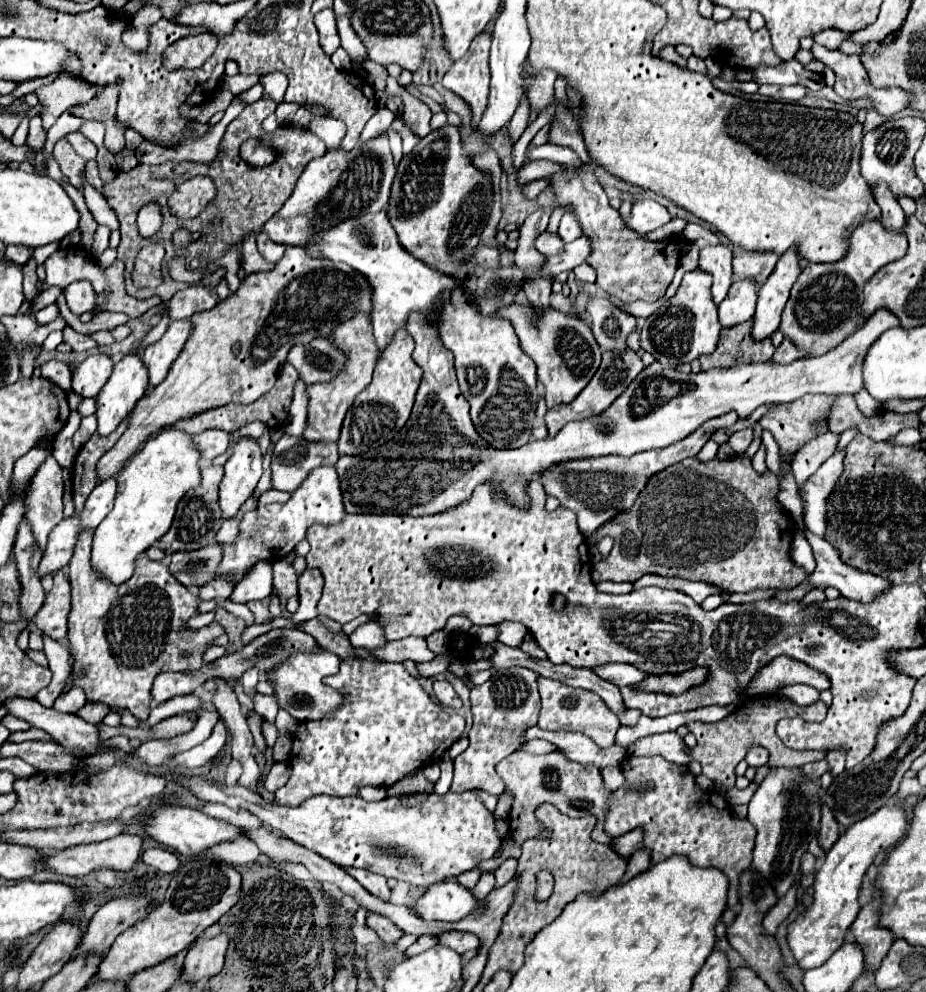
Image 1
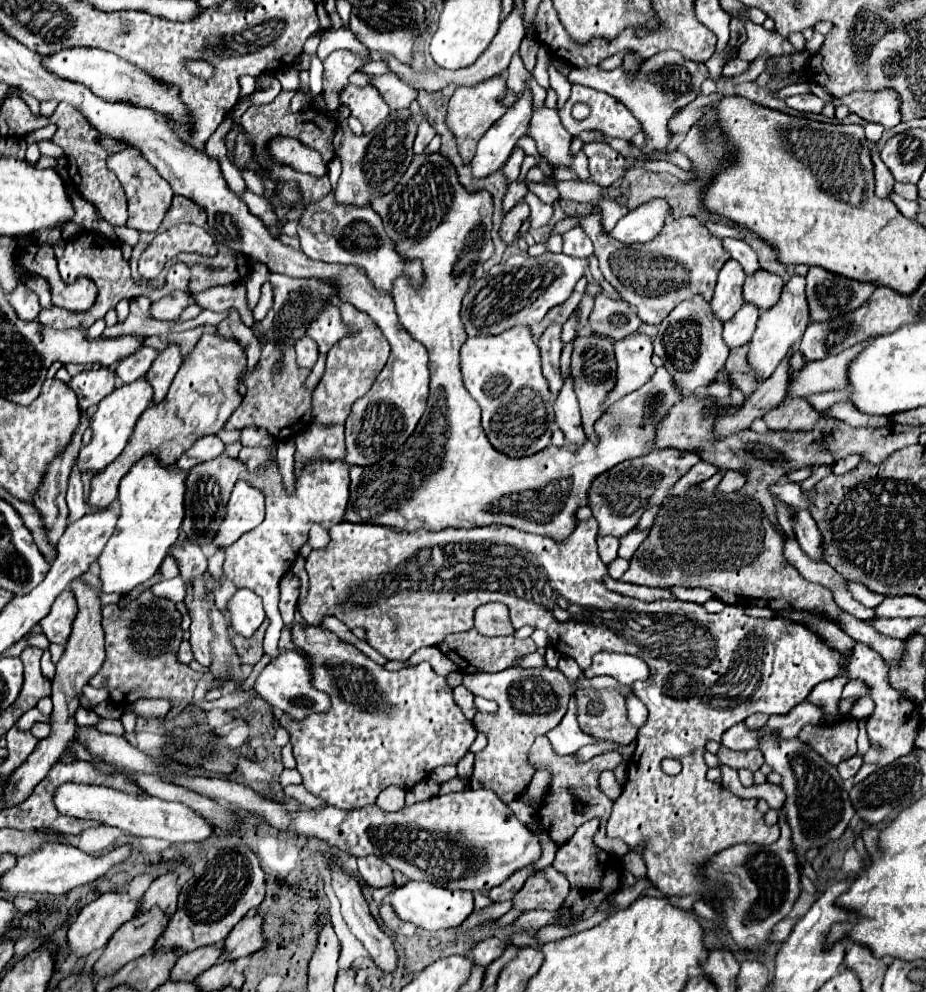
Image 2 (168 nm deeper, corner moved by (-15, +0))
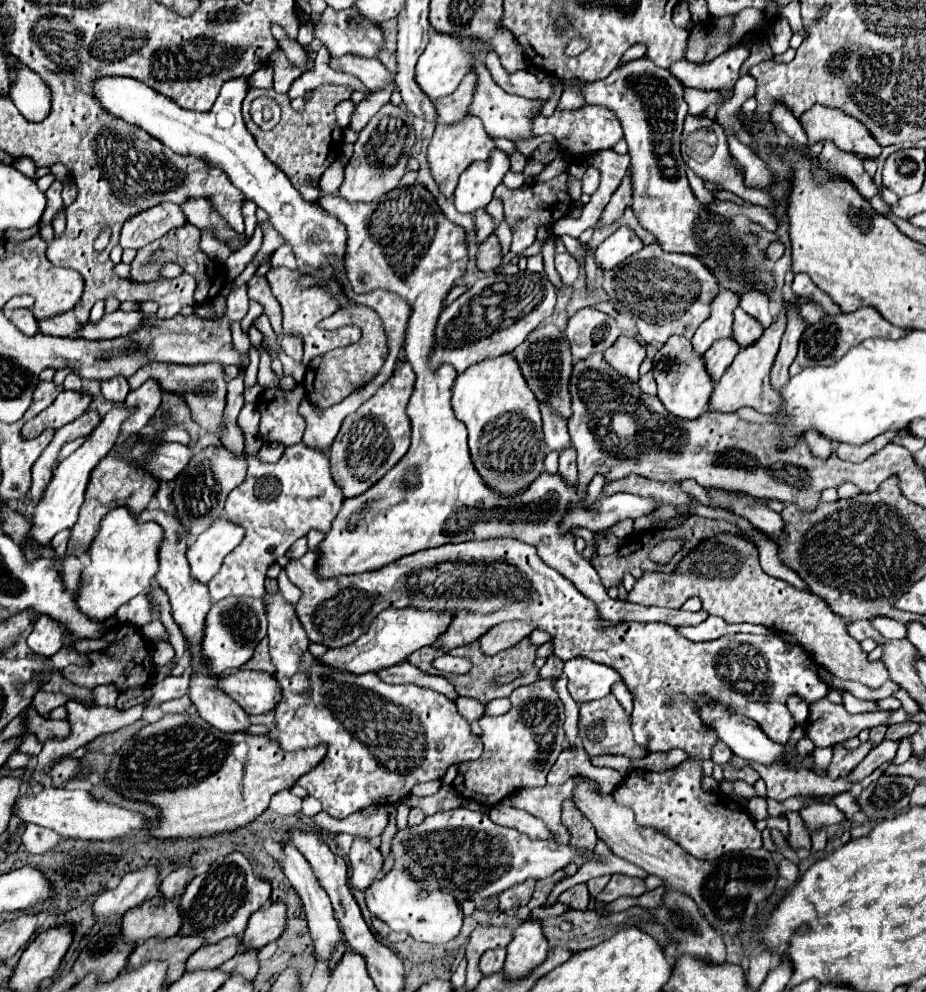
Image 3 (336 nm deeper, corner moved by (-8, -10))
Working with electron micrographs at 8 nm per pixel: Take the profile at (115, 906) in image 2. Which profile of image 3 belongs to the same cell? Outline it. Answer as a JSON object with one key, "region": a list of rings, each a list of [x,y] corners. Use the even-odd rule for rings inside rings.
{"region":[[[146,866],[136,872],[128,872],[114,890],[102,892],[94,902],[96,920],[108,920],[124,916],[126,910],[146,902],[158,894],[160,870],[156,866]]]}

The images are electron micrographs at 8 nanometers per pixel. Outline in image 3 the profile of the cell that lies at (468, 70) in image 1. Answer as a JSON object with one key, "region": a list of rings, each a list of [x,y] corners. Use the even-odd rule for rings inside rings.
{"region":[[[466,116],[462,122],[458,122],[456,126],[444,126],[444,124],[438,124],[436,130],[434,130],[434,136],[432,136],[432,142],[428,146],[428,166],[430,166],[430,174],[434,178],[434,182],[438,184],[440,192],[450,198],[456,190],[456,184],[458,184],[458,178],[460,174],[472,164],[472,162],[482,162],[482,160],[488,160],[490,154],[492,154],[492,148],[494,146],[494,140],[486,134],[480,118],[472,118],[472,116]]]}

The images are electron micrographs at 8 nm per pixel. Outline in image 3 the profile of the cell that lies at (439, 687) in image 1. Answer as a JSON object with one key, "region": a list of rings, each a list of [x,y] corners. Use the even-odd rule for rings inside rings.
{"region":[[[458,698],[456,700],[456,706],[460,710],[460,714],[470,722],[472,726],[472,732],[476,736],[480,736],[480,726],[478,726],[478,720],[484,716],[486,712],[486,706],[480,702],[480,700],[472,700],[472,698]]]}

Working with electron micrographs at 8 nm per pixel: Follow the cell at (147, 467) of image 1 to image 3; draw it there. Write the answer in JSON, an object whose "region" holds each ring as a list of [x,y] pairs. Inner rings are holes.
{"region":[[[124,508],[110,510],[110,514],[102,520],[98,534],[94,536],[88,556],[90,566],[82,570],[80,586],[76,590],[76,606],[90,620],[108,620],[116,616],[116,610],[132,600],[134,596],[146,592],[152,586],[152,578],[158,568],[158,544],[162,538],[160,526],[154,522],[138,524],[136,518],[128,514]]]}

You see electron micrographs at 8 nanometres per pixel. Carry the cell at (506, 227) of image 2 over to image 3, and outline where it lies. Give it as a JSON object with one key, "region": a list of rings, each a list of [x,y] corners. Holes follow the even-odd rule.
{"region":[[[492,234],[486,242],[482,242],[478,246],[478,254],[476,254],[476,268],[482,272],[490,272],[490,270],[498,270],[502,266],[502,252],[500,252],[500,244],[496,234]]]}

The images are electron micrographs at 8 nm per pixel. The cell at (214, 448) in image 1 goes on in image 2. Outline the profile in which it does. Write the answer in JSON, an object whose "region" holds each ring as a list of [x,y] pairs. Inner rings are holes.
{"region":[[[205,436],[203,440],[197,440],[191,450],[183,452],[183,456],[177,460],[177,466],[183,470],[189,470],[201,462],[213,460],[215,456],[221,456],[225,452],[225,444],[217,436]]]}

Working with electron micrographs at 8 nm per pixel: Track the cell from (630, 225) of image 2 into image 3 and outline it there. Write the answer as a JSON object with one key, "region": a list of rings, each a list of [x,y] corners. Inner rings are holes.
{"region":[[[622,226],[620,230],[616,230],[612,236],[608,236],[596,250],[594,250],[594,260],[596,266],[600,270],[612,270],[614,266],[618,266],[624,258],[636,254],[638,250],[642,250],[642,242],[640,238],[628,230],[626,226]]]}

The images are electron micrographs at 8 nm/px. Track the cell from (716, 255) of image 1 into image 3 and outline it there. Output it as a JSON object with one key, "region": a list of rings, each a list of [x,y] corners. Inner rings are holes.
{"region":[[[722,290],[712,302],[712,314],[708,320],[700,324],[696,334],[692,336],[692,348],[696,356],[702,356],[708,346],[712,346],[716,340],[728,338],[732,334],[732,312],[738,306],[738,298],[734,294],[728,294],[728,290]]]}

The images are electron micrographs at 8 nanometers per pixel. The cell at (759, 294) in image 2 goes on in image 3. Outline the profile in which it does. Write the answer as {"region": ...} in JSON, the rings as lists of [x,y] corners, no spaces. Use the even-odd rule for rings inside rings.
{"region":[[[736,308],[734,310],[734,326],[732,326],[732,340],[740,346],[752,346],[758,338],[762,336],[760,324],[752,318],[748,318],[748,314],[744,314],[744,310]]]}

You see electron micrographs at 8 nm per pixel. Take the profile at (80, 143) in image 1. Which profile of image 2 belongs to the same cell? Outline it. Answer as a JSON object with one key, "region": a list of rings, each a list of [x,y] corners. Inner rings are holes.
{"region":[[[131,146],[127,152],[121,154],[111,154],[107,158],[109,168],[117,174],[117,178],[121,180],[127,200],[129,200],[129,220],[127,226],[135,228],[135,230],[145,230],[145,232],[155,232],[157,226],[161,224],[165,210],[171,204],[173,198],[173,190],[171,186],[155,172],[155,168],[151,168],[151,164],[147,164],[145,156],[139,152],[139,148]]]}

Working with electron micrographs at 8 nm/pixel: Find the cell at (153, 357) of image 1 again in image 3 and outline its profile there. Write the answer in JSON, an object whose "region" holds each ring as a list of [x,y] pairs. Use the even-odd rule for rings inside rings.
{"region":[[[148,380],[144,382],[138,390],[132,390],[126,400],[124,406],[126,408],[134,408],[134,412],[122,422],[120,426],[120,434],[122,436],[134,436],[140,434],[140,430],[152,420],[152,416],[156,414],[158,406],[162,400],[162,390],[156,386],[156,382]]]}

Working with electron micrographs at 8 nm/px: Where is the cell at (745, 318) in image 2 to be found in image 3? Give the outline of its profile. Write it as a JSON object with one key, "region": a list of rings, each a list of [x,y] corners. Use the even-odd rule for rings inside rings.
{"region":[[[724,338],[724,342],[716,342],[716,346],[712,346],[704,354],[704,366],[706,366],[706,372],[712,378],[712,382],[720,380],[720,376],[732,364],[736,354],[738,354],[738,350],[736,350],[736,342],[732,342],[732,338]]]}

